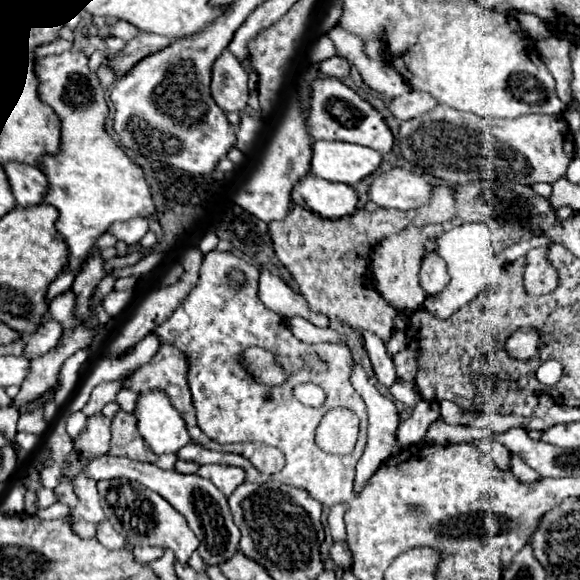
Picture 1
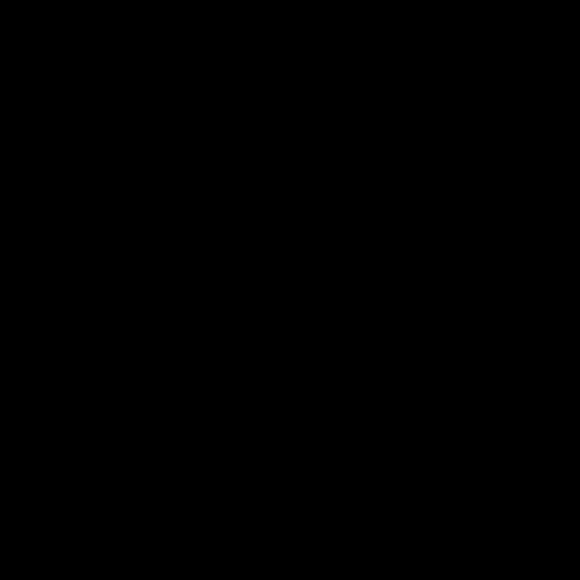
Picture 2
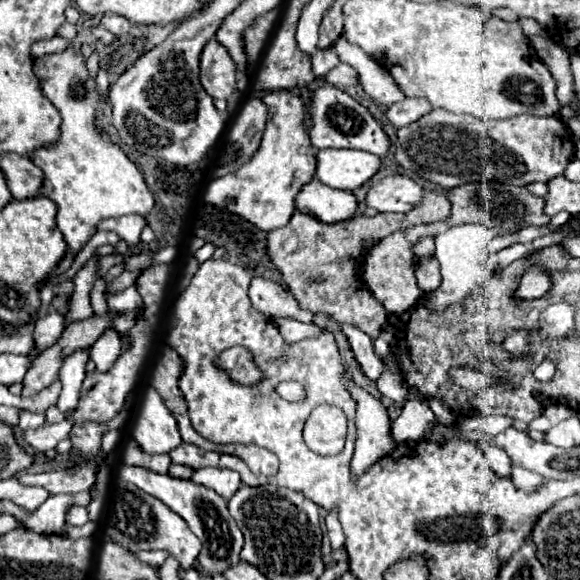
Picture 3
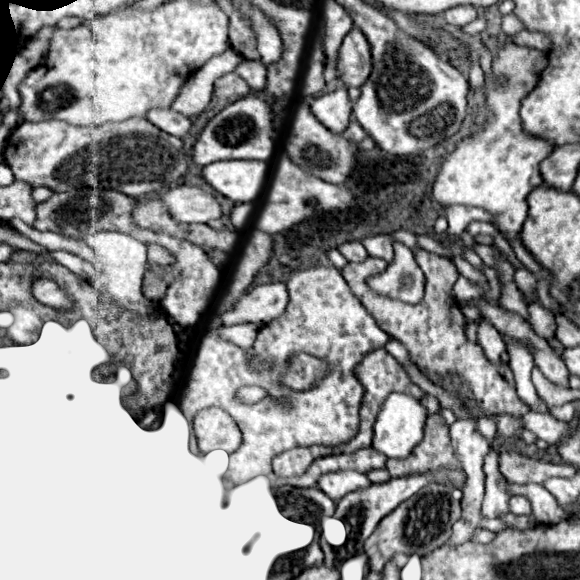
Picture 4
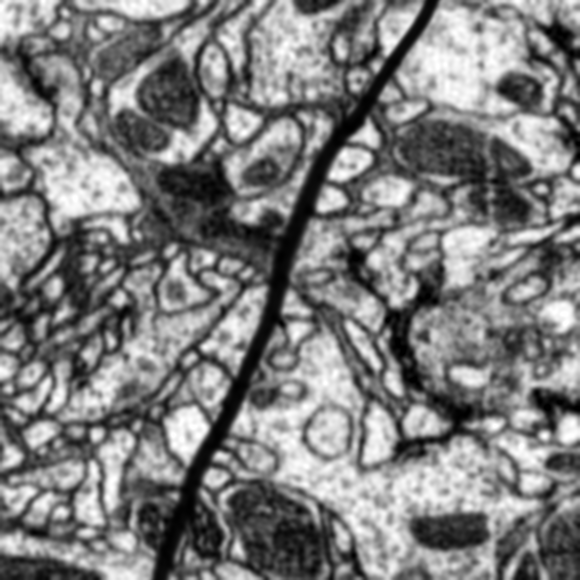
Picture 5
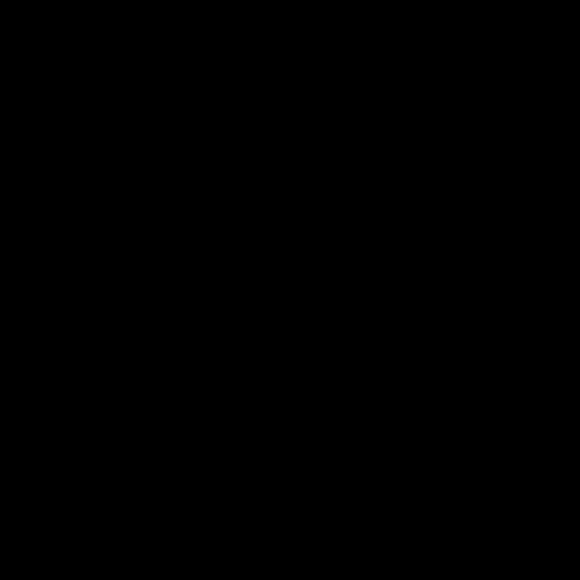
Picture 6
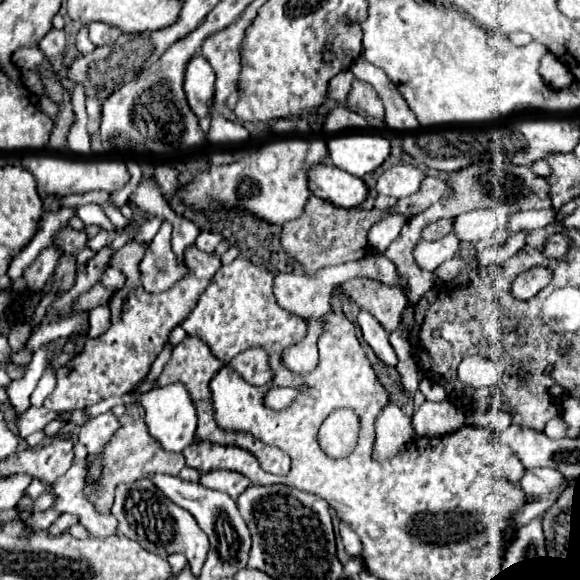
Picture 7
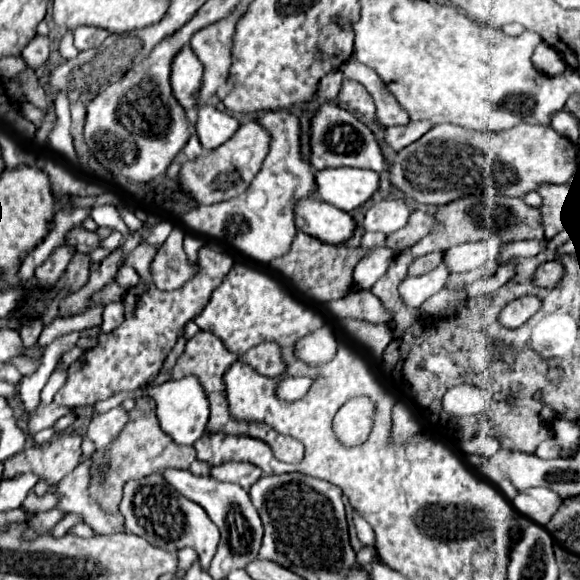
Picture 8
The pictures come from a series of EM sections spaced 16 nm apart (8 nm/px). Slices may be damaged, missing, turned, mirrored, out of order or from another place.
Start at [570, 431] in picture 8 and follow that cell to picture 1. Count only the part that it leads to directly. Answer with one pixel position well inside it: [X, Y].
[568, 435]

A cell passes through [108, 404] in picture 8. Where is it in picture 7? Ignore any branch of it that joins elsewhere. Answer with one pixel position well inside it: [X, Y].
[171, 414]

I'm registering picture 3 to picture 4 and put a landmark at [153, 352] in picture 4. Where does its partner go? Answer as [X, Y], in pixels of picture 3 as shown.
[429, 341]

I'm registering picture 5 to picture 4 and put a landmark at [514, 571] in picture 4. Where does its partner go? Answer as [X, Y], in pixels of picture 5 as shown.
[69, 579]

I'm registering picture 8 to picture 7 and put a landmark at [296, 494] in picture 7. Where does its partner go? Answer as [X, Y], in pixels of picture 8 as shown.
[310, 481]

